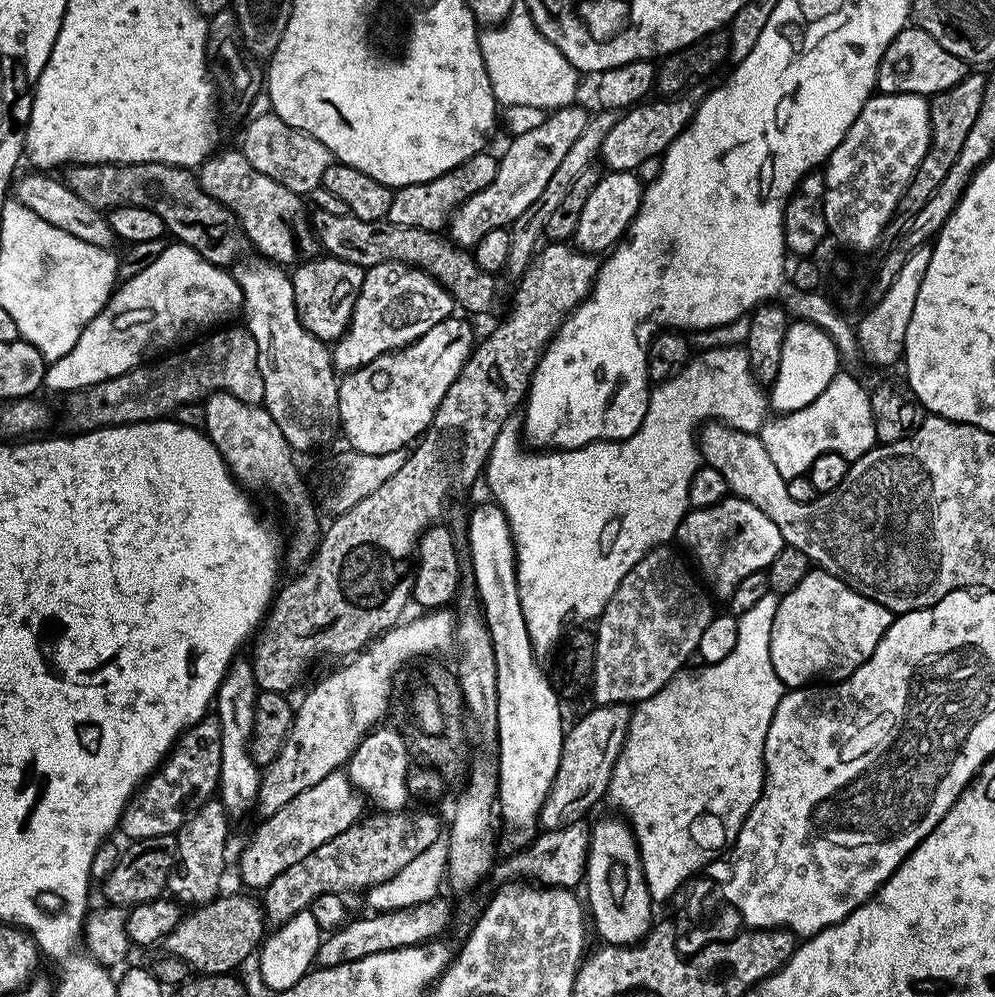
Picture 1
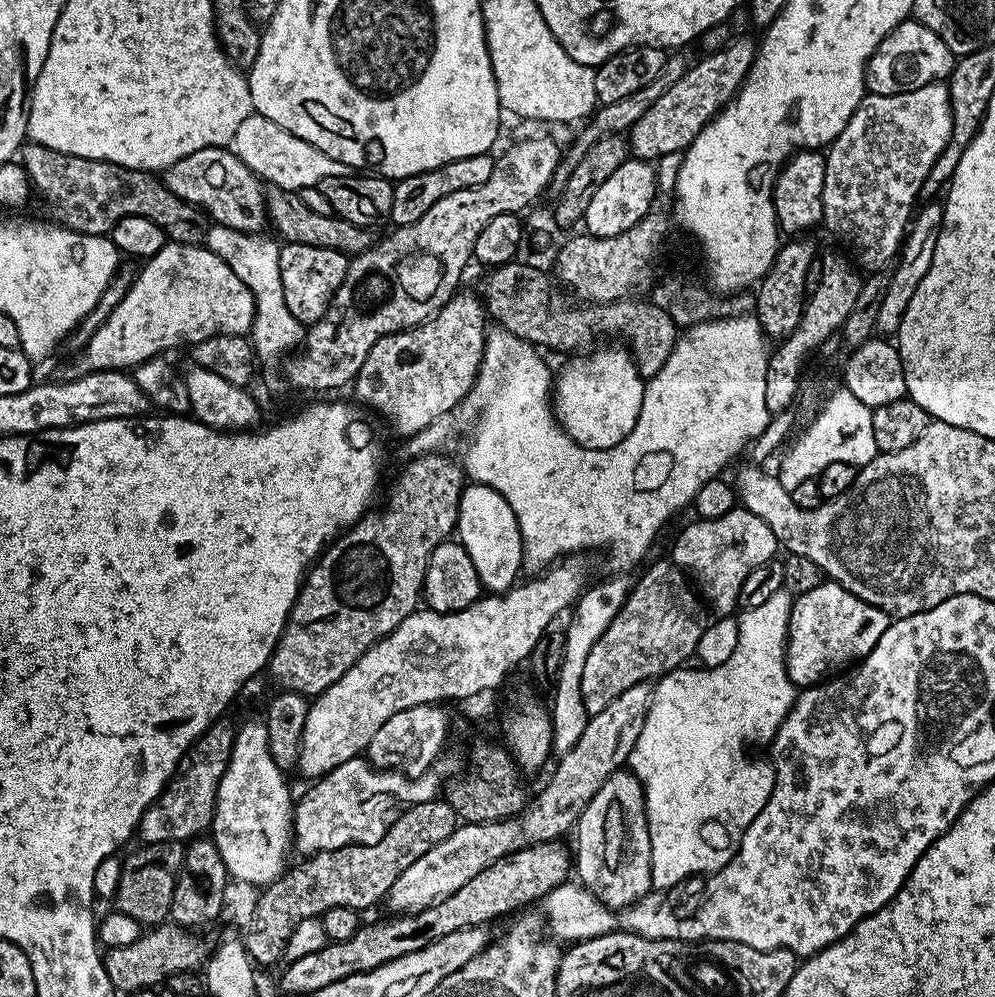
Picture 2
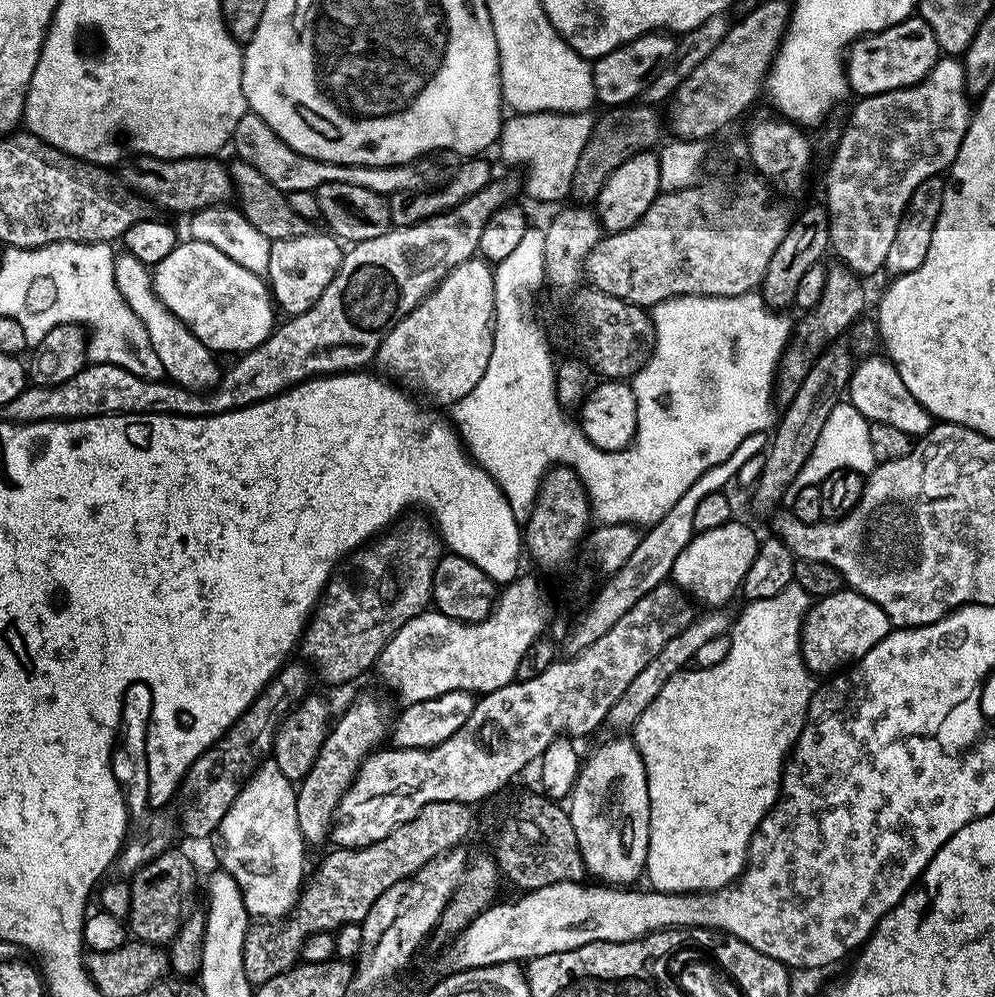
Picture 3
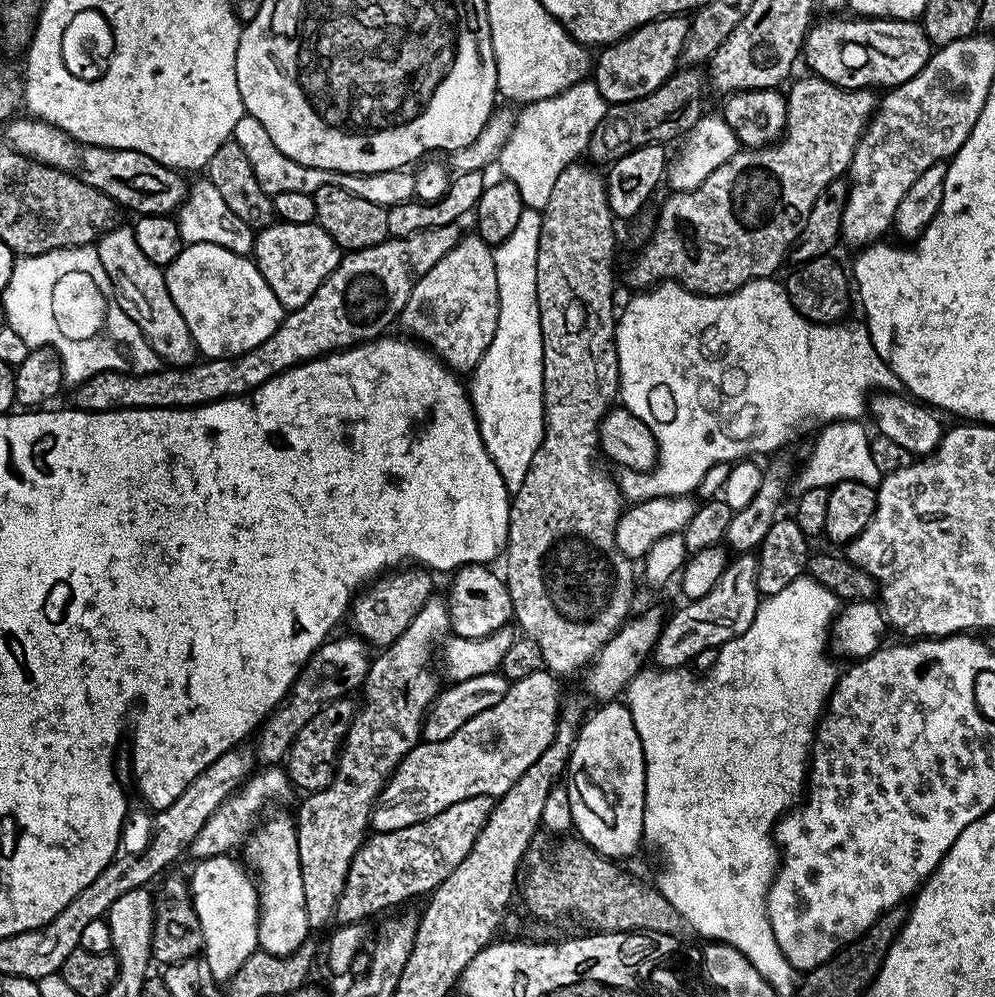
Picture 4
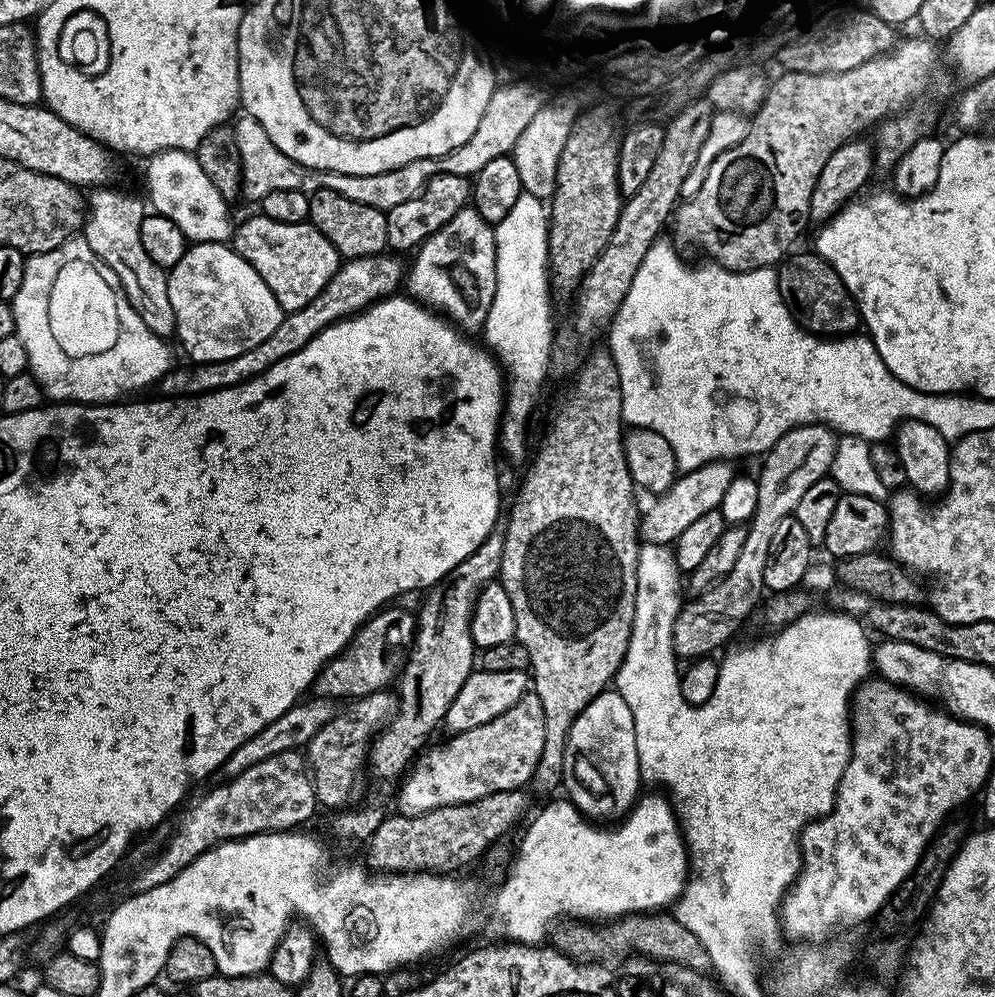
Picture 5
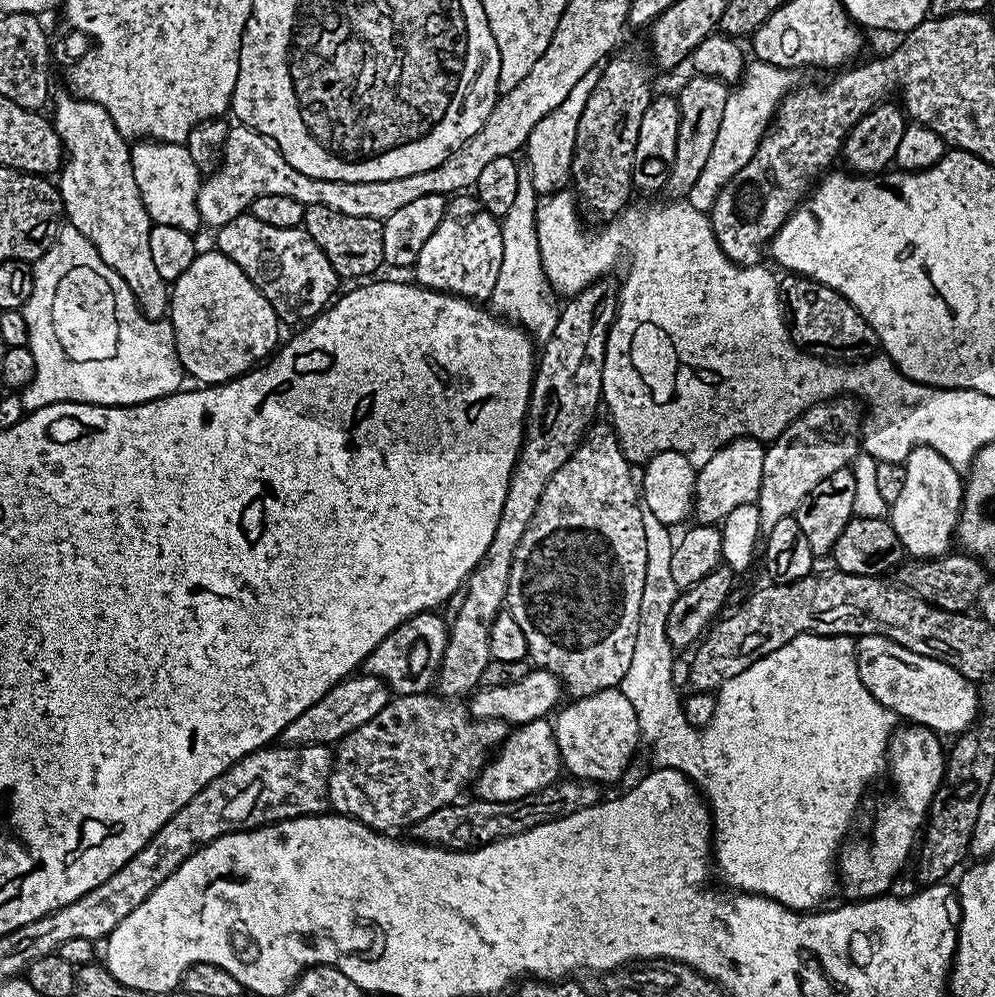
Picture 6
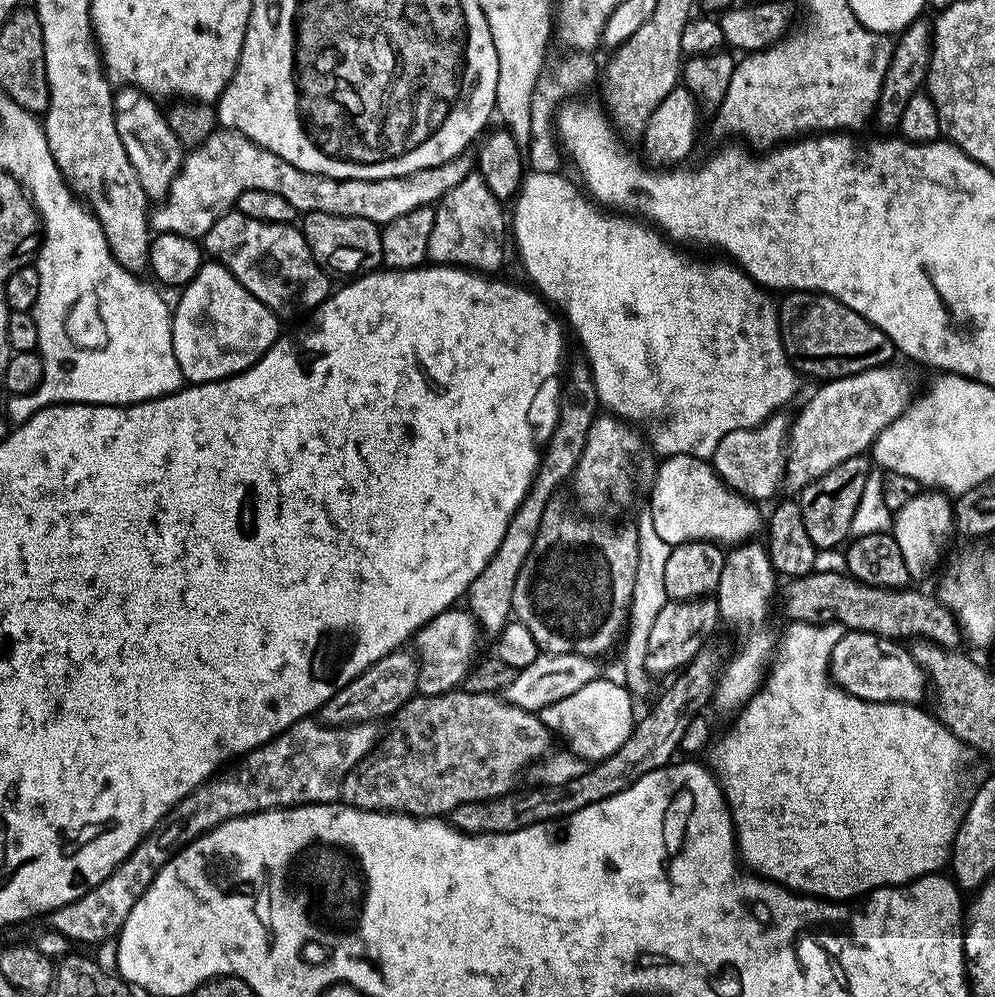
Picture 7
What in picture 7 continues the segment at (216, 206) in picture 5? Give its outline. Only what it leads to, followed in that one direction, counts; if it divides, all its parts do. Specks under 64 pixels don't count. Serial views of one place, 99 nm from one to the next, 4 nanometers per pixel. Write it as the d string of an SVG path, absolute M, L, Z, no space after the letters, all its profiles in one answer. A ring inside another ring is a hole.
M136 94L125 108L116 113L118 138L122 138L122 146L126 146L126 158L130 158L130 166L134 166L134 174L138 174L138 182L142 182L142 190L149 201L159 202L168 194L168 185L173 176L180 171L182 163L182 145L170 130L167 115L156 104L155 99L144 94Z

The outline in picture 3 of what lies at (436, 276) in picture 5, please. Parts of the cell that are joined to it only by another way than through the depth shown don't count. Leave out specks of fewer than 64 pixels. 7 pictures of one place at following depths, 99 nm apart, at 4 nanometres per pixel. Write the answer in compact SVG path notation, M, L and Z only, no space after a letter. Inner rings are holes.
M473 258L454 266L446 278L442 278L439 286L428 295L386 338L380 343L376 352L375 363L380 364L381 373L389 372L391 379L397 385L416 392L429 392L436 400L445 406L457 404L486 374L486 362L490 362L492 349L492 323L495 321L494 276L493 265L483 258Z

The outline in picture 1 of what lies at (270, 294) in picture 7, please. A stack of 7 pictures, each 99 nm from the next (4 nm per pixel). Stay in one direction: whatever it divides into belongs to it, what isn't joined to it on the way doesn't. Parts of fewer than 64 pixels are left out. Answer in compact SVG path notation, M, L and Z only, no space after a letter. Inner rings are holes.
M327 254L297 263L291 277L294 306L298 310L302 326L306 326L310 334L325 342L339 340L354 314L354 302L358 298L358 290L362 290L364 273L365 269L354 266L354 262L339 260Z

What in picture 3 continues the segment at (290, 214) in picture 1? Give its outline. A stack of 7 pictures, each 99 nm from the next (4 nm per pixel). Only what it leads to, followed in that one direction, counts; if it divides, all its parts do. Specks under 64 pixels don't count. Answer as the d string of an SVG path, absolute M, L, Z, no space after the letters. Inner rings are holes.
M137 155L135 158L129 159L123 167L124 166L124 172L122 171L124 183L127 184L133 192L137 192L137 194L144 197L145 200L149 200L157 209L165 208L168 212L185 212L185 214L191 214L200 211L202 208L220 206L227 201L224 199L226 199L227 196L229 199L234 192L231 171L229 171L225 165L223 168L223 166L216 161L216 158L187 156L181 160L163 160L157 156Z

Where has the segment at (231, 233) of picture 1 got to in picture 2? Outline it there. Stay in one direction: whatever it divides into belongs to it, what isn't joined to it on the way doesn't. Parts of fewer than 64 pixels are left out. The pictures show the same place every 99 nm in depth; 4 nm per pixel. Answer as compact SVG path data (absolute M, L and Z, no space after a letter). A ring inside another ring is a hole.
M31 142L23 145L18 156L19 163L24 166L29 185L48 203L52 211L51 219L63 227L80 232L84 236L108 236L112 227L122 218L150 218L154 226L162 226L165 237L178 244L199 245L207 237L210 220L199 208L188 204L178 194L168 189L159 175L144 172L141 168L123 168L121 164L111 164L105 160L91 160L74 154L62 154L58 150L50 150L50 146L42 146Z

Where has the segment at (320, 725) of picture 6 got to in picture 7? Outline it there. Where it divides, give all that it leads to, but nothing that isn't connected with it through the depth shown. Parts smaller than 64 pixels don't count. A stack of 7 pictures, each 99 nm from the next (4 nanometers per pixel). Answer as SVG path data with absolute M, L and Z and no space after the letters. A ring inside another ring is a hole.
M397 650L386 654L362 674L358 674L358 678L342 686L342 690L338 690L334 698L330 698L320 707L318 713L320 723L331 724L333 728L337 728L343 724L370 724L395 717L397 710L417 695L416 683L420 664L411 651L404 651L408 650Z

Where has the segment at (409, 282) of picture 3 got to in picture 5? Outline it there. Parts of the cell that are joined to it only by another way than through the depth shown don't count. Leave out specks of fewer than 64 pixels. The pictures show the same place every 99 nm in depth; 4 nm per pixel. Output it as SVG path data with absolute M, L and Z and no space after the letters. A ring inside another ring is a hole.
M392 254L379 256L364 256L360 260L349 260L341 263L339 270L332 277L328 287L313 298L305 308L287 313L281 319L278 330L270 334L266 342L246 350L241 356L232 360L220 360L216 364L193 363L192 368L180 368L169 371L162 381L162 387L168 394L203 394L218 392L222 388L231 388L245 380L251 380L268 369L271 364L284 360L290 354L311 342L329 324L351 317L353 314L373 305L377 300L383 300L395 293L401 287L406 276L406 268L399 264Z

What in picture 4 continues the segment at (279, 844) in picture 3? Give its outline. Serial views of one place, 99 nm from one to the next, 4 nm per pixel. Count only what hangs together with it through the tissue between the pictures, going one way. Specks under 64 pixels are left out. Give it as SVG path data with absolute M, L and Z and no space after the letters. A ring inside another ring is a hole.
M291 815L267 820L256 827L242 845L245 856L243 859L258 881L260 917L256 923L256 942L261 952L289 956L294 950L301 948L310 935L306 918L306 898L302 894L296 825Z

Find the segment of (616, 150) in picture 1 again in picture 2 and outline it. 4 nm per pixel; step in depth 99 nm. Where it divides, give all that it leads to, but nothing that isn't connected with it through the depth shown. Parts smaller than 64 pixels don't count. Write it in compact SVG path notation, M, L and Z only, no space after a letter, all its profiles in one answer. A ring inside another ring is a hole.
M747 35L738 36L730 46L701 55L699 57L701 60L697 64L695 61L688 72L682 74L682 78L678 78L678 82L674 82L674 86L670 86L670 90L666 90L666 94L662 94L662 98L658 98L654 106L650 106L650 110L646 110L646 114L642 114L638 122L634 122L626 139L631 155L635 159L657 162L663 155L683 153L684 149L690 147L694 138L698 138L700 131L736 97L736 91L743 86L745 78L748 77L748 71L754 62L758 47L755 39L753 41L748 39Z

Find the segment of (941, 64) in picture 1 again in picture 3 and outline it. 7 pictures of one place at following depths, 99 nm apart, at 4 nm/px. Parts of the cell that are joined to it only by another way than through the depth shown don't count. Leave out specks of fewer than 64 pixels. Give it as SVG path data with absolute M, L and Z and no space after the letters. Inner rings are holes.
M913 14L886 30L852 41L846 53L848 87L860 98L909 88L911 84L924 80L941 56L934 30L930 30L919 15Z

